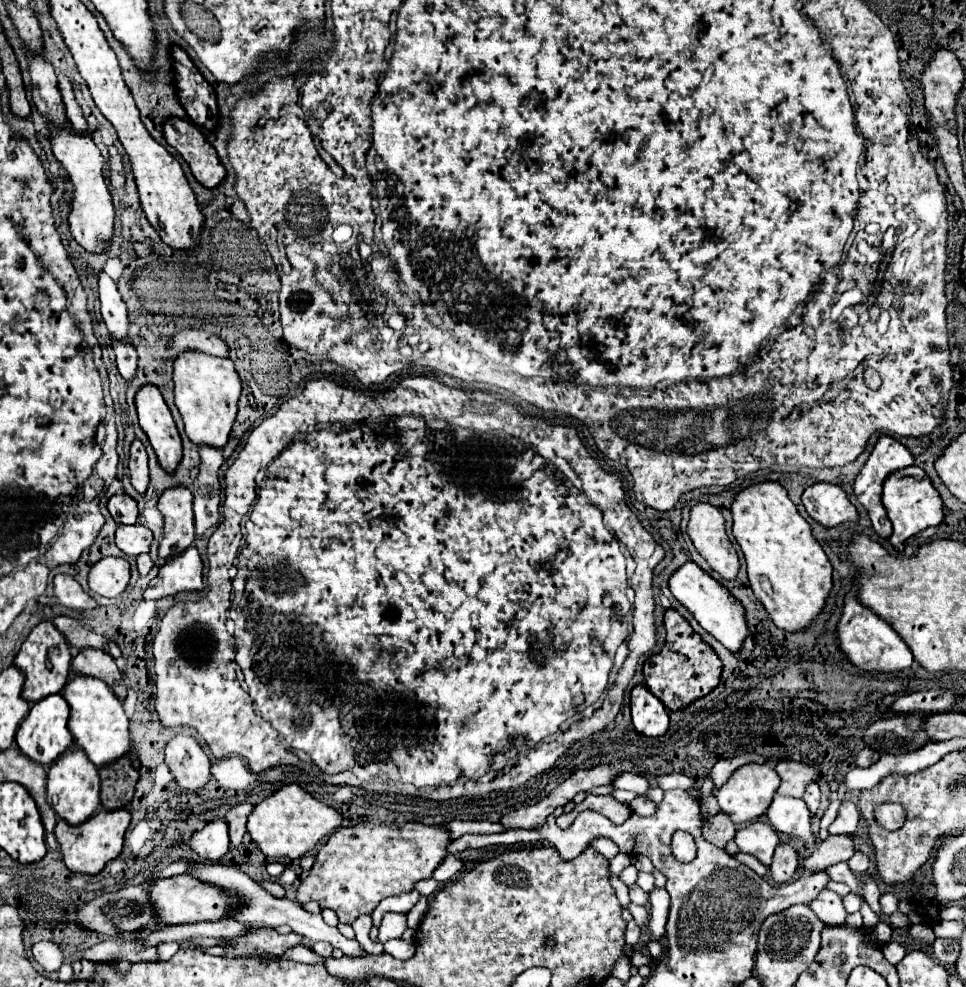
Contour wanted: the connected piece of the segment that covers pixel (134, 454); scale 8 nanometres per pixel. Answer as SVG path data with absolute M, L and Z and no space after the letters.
M136 438L132 442L132 448L130 448L130 480L132 480L132 486L136 488L136 492L146 492L148 488L148 482L150 482L150 476L148 476L148 456L146 456L146 450L144 450L144 444Z

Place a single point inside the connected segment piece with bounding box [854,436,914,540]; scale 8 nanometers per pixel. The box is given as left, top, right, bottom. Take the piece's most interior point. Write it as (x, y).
(889, 455)

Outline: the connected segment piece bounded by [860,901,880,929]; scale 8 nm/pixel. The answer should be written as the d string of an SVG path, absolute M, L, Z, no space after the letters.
M864 901L860 909L860 913L863 917L863 924L867 928L874 929L875 925L879 922L879 916L874 913L869 905Z

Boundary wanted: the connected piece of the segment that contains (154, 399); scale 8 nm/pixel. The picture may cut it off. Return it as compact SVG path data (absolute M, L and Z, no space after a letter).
M144 386L136 394L140 426L146 432L160 466L174 474L182 460L182 440L172 420L172 414L156 386Z

